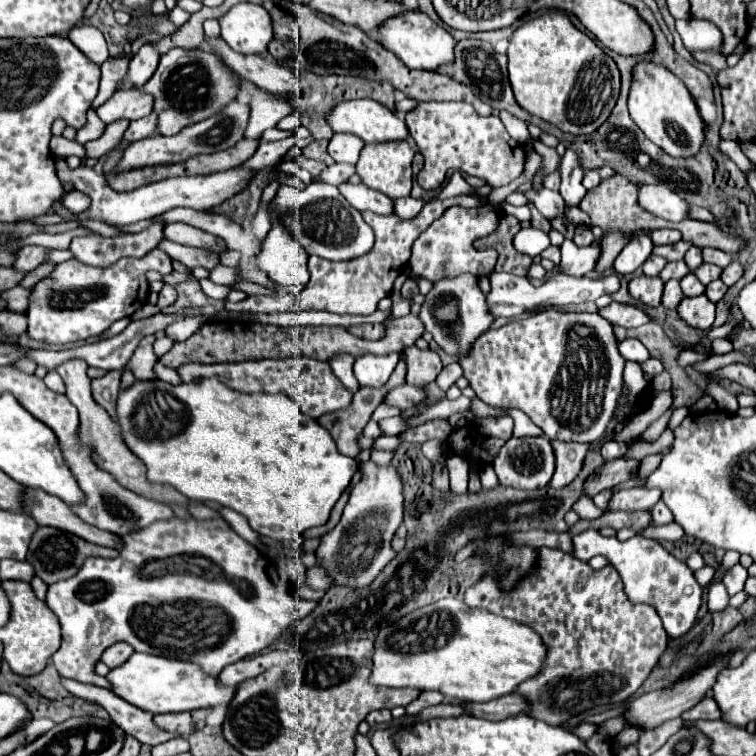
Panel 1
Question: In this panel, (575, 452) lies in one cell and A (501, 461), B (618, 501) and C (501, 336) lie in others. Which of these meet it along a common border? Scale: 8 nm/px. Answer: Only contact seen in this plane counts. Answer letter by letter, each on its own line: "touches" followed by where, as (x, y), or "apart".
A: touches (554, 461)
B: apart
C: touches (569, 442)

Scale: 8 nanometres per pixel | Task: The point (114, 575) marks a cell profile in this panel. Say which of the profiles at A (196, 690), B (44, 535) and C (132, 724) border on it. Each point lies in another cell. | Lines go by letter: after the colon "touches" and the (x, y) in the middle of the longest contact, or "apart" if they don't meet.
A: touches (177, 659)
B: touches (82, 565)
C: touches (86, 682)

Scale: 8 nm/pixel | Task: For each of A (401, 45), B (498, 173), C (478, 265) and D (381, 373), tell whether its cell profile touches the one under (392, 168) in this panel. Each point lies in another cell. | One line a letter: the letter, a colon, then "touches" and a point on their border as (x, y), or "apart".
A: apart
B: touches (413, 145)
C: apart
D: apart

